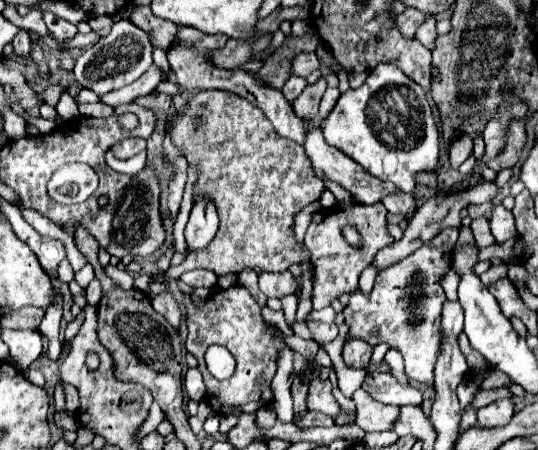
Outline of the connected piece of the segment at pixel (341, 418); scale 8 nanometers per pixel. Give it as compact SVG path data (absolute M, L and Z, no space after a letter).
M332 388L332 396L336 398L336 402L340 404L340 414L334 416L334 424L336 426L348 426L354 424L356 420L356 406L352 399L346 398L344 394L340 394L340 388Z

